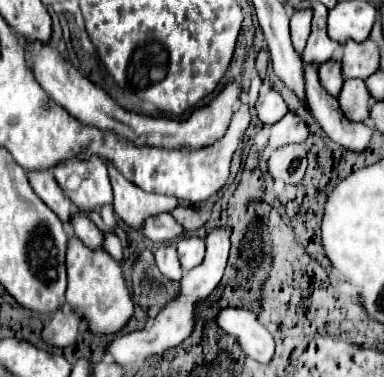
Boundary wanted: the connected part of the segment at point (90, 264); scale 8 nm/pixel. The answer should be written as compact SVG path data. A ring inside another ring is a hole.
M69 237L67 245L67 301L89 321L93 333L117 333L133 313L133 301L125 285L121 265L105 251L89 251L81 239Z

